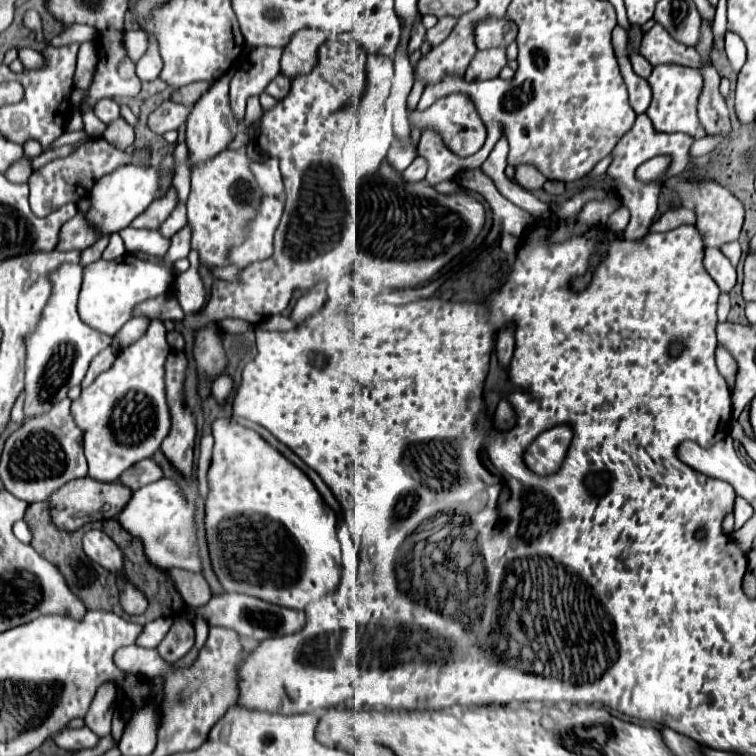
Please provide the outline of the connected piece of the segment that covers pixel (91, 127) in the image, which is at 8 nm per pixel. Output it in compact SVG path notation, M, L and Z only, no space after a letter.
M83 109L83 125L85 125L85 133L89 135L89 137L101 137L101 133L105 131L105 123L101 121L101 119L97 119L95 117L95 113L93 113L93 109Z

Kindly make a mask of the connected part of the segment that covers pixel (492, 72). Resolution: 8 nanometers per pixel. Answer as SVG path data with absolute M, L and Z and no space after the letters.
M489 49L489 51L477 51L473 61L469 63L465 71L465 81L475 81L475 79L495 79L499 71L507 65L505 59L505 49Z

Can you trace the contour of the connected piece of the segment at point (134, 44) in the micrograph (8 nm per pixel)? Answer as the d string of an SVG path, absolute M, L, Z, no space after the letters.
M123 31L123 45L125 45L125 51L127 51L129 59L131 61L137 61L141 57L141 53L145 53L145 49L147 49L145 33L139 33L139 31Z

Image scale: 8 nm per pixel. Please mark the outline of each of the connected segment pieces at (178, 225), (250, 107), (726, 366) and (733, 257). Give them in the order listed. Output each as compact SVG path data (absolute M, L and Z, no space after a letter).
M179 203L173 213L167 217L167 221L161 225L161 235L163 237L173 237L173 233L181 231L187 225L187 217L185 217L185 203Z
M259 96L250 97L247 101L244 125L246 128L260 120L263 115L263 110L260 105Z
M721 345L717 347L715 357L717 357L717 367L719 367L719 373L721 373L721 375L727 379L729 387L733 387L733 373L735 373L733 357L729 357L729 351L725 351Z
M735 241L735 243L731 243L731 245L723 245L723 247L721 247L721 253L723 253L733 265L737 265L737 261L739 261L739 257L741 257L741 247L739 247L739 243Z

